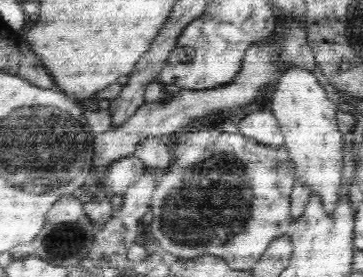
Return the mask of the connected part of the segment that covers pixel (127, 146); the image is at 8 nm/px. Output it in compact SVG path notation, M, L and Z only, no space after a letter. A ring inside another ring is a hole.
M284 18L272 38L260 41L246 51L246 55L242 59L242 69L234 77L232 83L220 85L215 89L185 90L179 94L164 95L159 103L144 103L123 124L111 126L108 131L93 134L94 153L93 167L89 175L90 181L102 182L110 165L132 155L136 145L145 137L162 138L182 130L184 127L190 130L196 126L197 119L206 115L224 113L232 108L246 107L246 105L256 103L256 99L263 96L264 89L267 89L267 92L272 92L275 89L277 81L288 65L296 65L312 71L316 67L317 61L315 53L307 41L307 32L304 31L300 22L296 22L294 18ZM286 22L290 22L292 27L286 26Z

